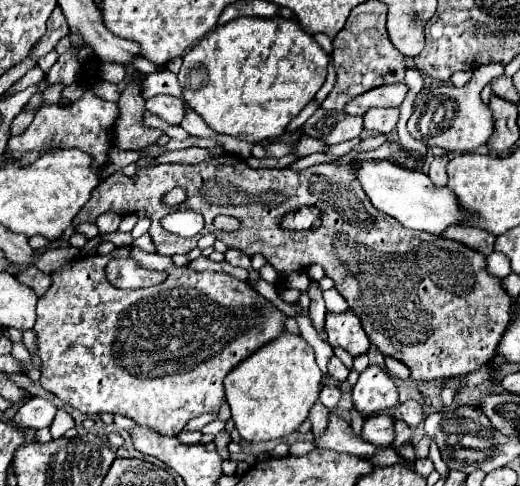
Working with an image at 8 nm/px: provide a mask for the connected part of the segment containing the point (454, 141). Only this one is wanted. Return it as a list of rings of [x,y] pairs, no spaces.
[[[484,65],[474,71],[472,81],[464,87],[454,87],[452,83],[436,83],[428,81],[426,89],[420,93],[422,97],[416,101],[414,113],[408,119],[408,133],[426,143],[428,147],[444,147],[448,151],[474,151],[480,145],[486,145],[494,131],[492,111],[482,103],[480,91],[486,83],[490,83],[494,77],[500,77],[504,73],[502,65]]]

